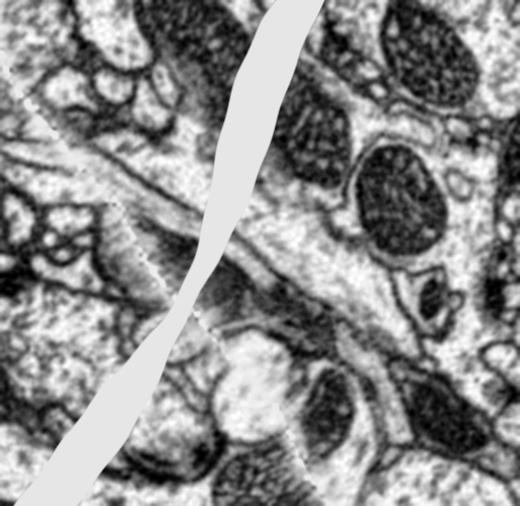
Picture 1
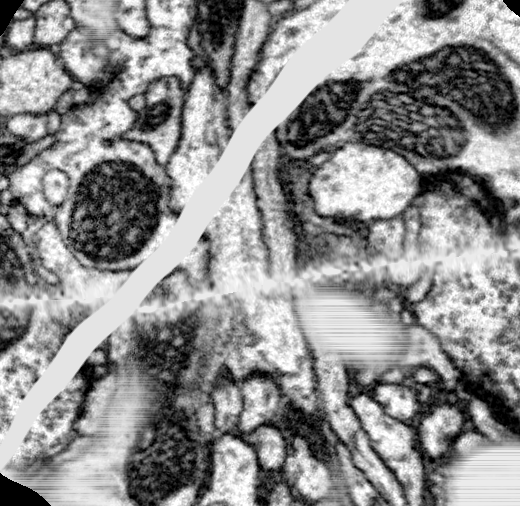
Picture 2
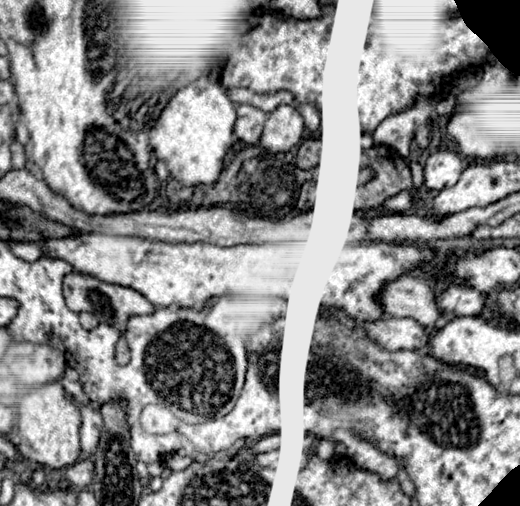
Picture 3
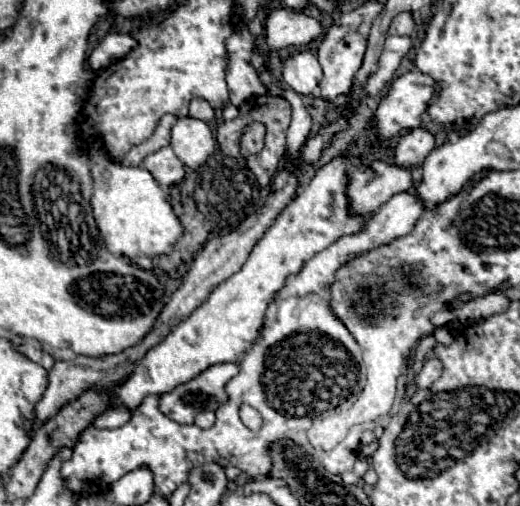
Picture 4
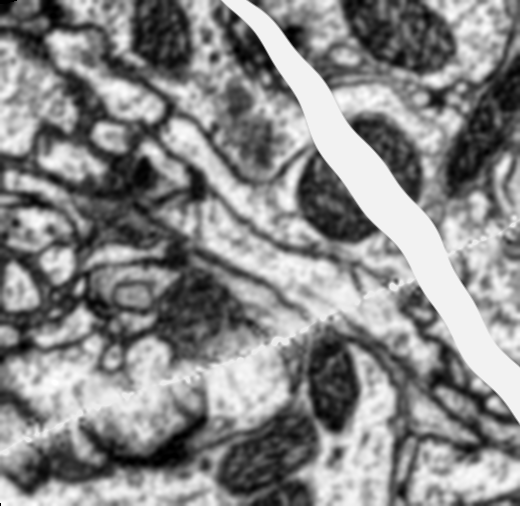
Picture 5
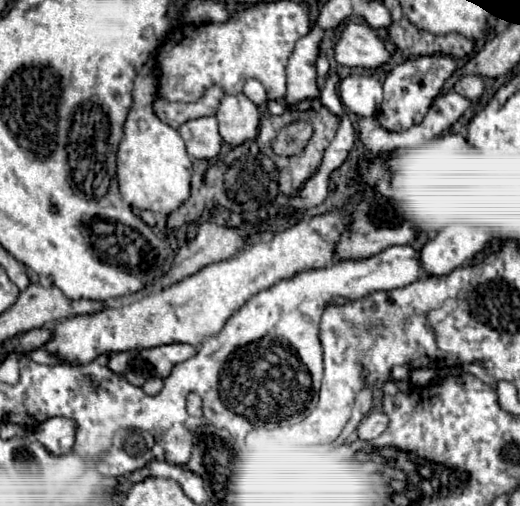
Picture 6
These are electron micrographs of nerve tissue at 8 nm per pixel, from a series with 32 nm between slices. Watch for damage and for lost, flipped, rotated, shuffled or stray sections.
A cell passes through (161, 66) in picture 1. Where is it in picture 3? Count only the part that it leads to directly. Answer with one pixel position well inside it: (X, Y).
(402, 333)

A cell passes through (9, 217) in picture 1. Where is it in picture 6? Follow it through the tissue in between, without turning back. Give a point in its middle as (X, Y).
(358, 46)

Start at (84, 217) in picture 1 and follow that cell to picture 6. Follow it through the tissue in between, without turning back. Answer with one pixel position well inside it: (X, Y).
(362, 96)

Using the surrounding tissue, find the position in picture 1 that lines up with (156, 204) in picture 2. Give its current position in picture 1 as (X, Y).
(373, 237)

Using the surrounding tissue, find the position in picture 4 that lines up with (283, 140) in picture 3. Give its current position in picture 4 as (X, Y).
(201, 151)

